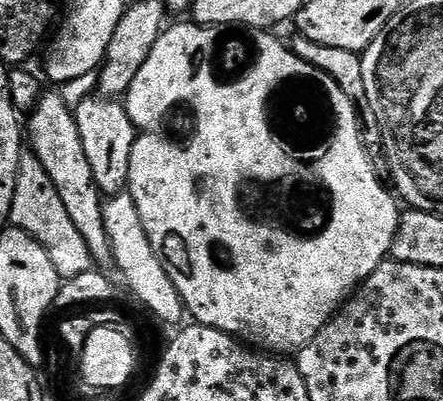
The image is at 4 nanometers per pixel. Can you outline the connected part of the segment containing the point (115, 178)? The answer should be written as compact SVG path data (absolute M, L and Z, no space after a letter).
M87 95L74 106L73 112L77 131L81 131L81 147L85 147L85 159L89 159L89 167L93 170L93 179L100 193L110 195L122 189L124 192L128 188L129 159L133 155L133 143L137 136L126 104L102 95Z

